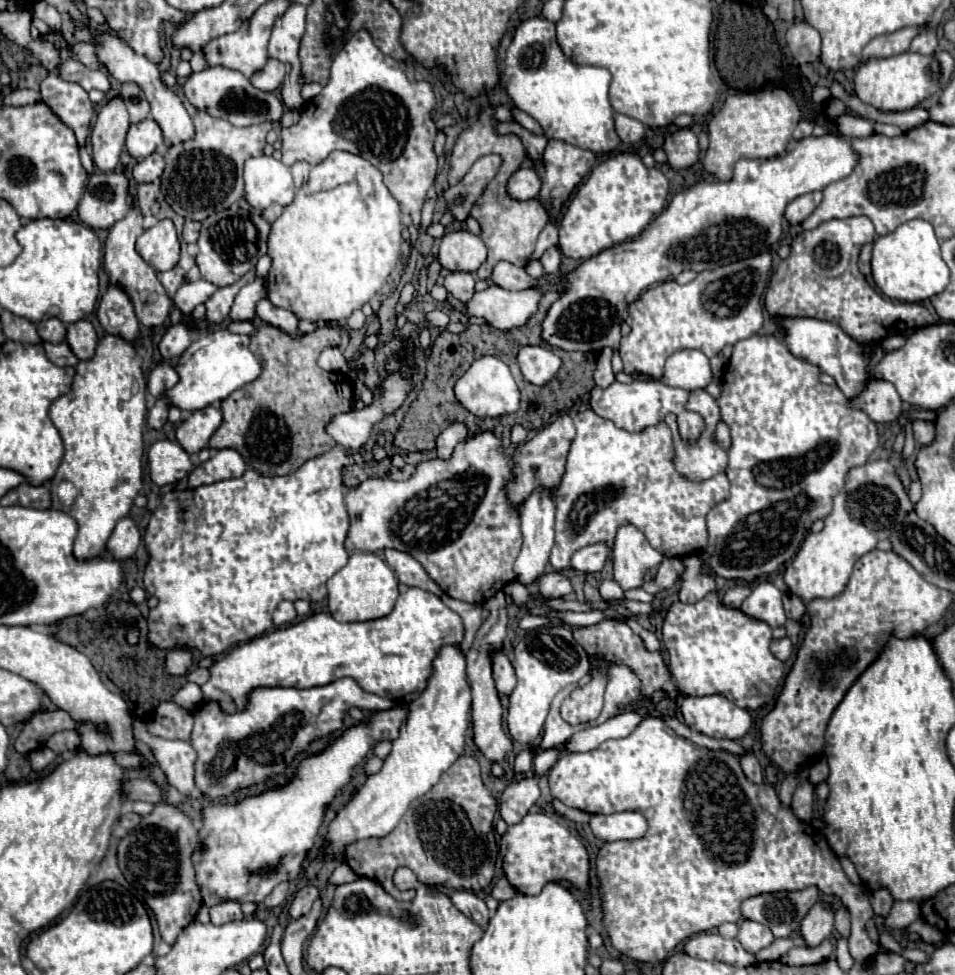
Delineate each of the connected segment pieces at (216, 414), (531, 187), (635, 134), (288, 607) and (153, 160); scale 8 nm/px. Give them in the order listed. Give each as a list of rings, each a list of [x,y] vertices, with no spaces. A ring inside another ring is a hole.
[[[204,407],[194,411],[186,421],[182,421],[176,429],[176,439],[188,453],[198,453],[208,447],[210,437],[222,423],[222,411],[214,407]]]
[[[518,169],[508,179],[508,195],[516,197],[516,201],[536,199],[538,191],[540,191],[540,179],[534,169]]]
[[[616,113],[616,133],[620,135],[622,143],[634,145],[644,137],[644,125],[638,119]]]
[[[282,601],[276,611],[274,611],[274,625],[286,625],[292,623],[296,619],[296,611],[294,611],[294,603],[292,601]]]
[[[152,153],[144,161],[134,165],[134,179],[138,183],[150,183],[156,181],[164,171],[164,157],[160,153]]]

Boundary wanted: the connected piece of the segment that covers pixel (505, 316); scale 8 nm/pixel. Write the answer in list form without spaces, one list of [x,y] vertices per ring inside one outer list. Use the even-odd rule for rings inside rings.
[[[494,283],[482,293],[474,293],[472,301],[466,301],[466,313],[478,319],[484,319],[496,329],[520,327],[536,313],[542,293],[538,287],[526,291],[508,291]]]

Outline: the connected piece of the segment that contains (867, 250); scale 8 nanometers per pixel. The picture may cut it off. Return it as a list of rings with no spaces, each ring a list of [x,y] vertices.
[[[864,245],[860,251],[860,271],[868,277],[870,275],[870,259],[872,259],[872,245]]]

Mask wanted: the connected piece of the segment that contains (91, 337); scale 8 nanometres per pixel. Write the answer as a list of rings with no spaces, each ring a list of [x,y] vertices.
[[[82,319],[78,323],[68,325],[66,341],[68,341],[70,349],[74,351],[74,355],[80,361],[86,361],[86,359],[94,357],[94,351],[96,351],[96,345],[98,345],[98,335],[96,335],[92,323]]]

